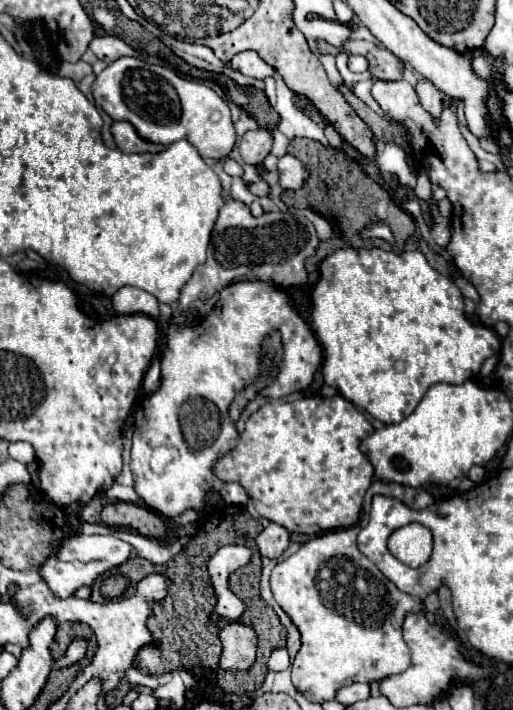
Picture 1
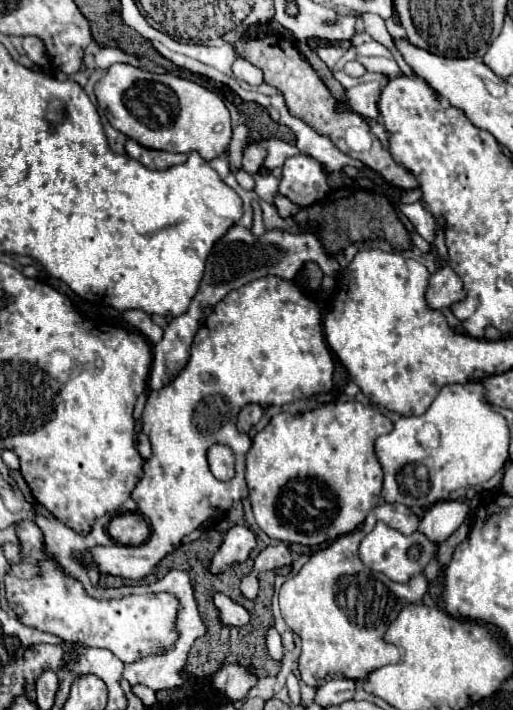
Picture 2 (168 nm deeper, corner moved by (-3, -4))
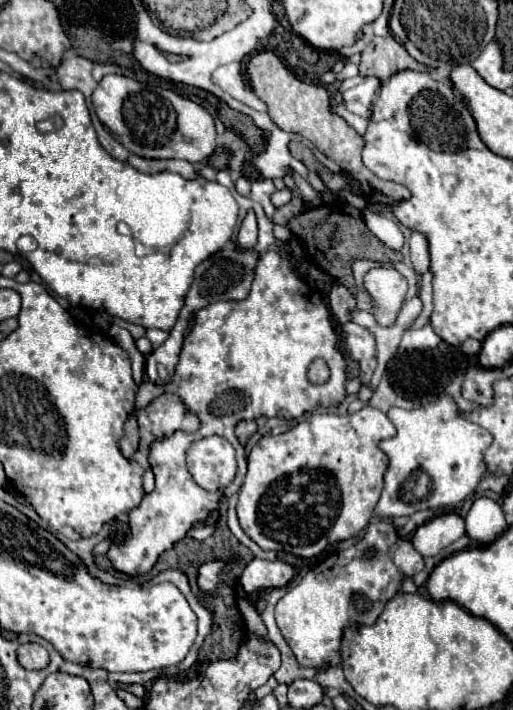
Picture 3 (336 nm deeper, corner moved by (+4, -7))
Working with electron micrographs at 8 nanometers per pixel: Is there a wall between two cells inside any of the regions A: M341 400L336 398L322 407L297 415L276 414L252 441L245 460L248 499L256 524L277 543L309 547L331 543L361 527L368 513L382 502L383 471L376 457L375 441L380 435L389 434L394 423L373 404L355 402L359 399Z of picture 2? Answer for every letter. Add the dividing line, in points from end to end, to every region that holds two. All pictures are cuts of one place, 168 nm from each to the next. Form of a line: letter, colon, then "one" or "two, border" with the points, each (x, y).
A: one

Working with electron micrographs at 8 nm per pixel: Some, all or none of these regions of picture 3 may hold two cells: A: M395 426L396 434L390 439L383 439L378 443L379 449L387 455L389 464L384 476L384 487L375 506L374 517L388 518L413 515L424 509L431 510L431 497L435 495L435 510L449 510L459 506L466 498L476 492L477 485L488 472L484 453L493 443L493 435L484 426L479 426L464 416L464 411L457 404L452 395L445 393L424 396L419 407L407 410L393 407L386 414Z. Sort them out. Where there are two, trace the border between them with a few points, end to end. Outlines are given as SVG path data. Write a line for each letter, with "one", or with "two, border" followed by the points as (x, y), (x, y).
A: one

